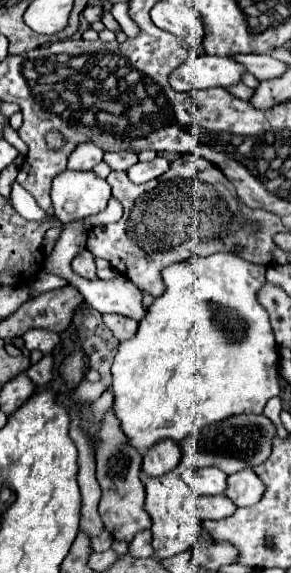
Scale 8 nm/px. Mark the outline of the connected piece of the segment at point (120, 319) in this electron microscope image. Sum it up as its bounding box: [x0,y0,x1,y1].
[102,314,138,342]

